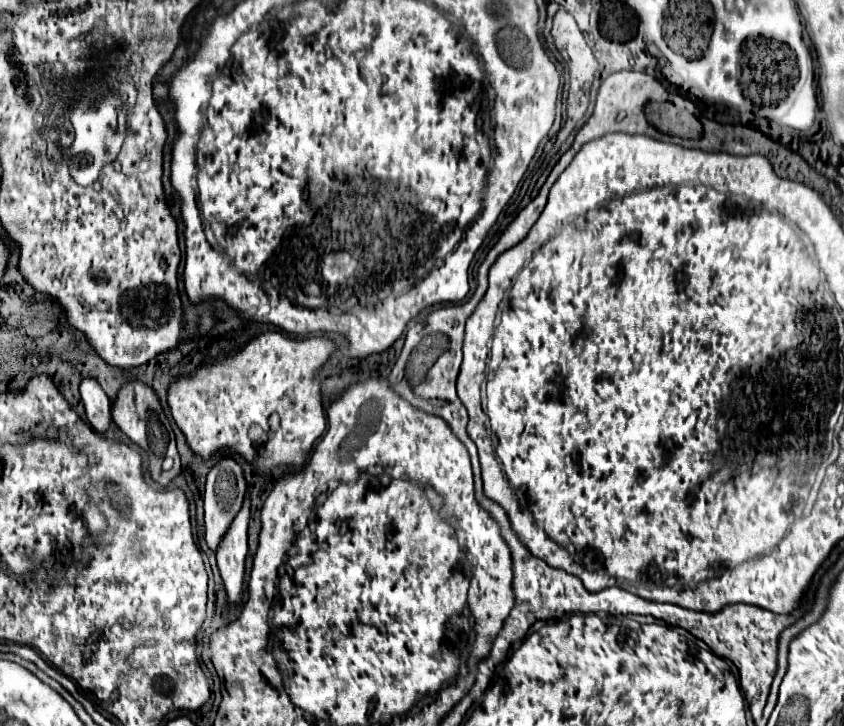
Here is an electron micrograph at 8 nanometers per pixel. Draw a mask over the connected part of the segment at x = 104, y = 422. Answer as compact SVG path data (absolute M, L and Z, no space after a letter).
M84 378L84 382L80 382L80 394L82 394L82 402L86 406L86 416L88 422L92 424L92 428L96 432L106 432L112 420L110 414L110 398L106 396L106 392L102 390L102 386L98 384L96 378Z

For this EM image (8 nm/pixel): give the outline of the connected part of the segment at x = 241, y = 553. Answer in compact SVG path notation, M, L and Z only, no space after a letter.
M246 492L244 504L238 516L232 520L226 534L220 538L216 558L218 568L228 592L228 600L234 604L242 596L244 560L248 554L248 520L250 520L250 494Z

